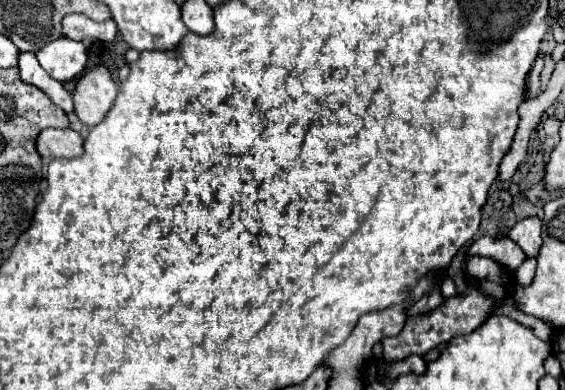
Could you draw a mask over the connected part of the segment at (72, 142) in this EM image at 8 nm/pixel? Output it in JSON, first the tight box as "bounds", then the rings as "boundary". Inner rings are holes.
{"bounds":[37,128,83,158],"boundary":[[[47,128],[37,138],[37,152],[41,158],[77,158],[83,154],[83,138],[71,128]]]}

